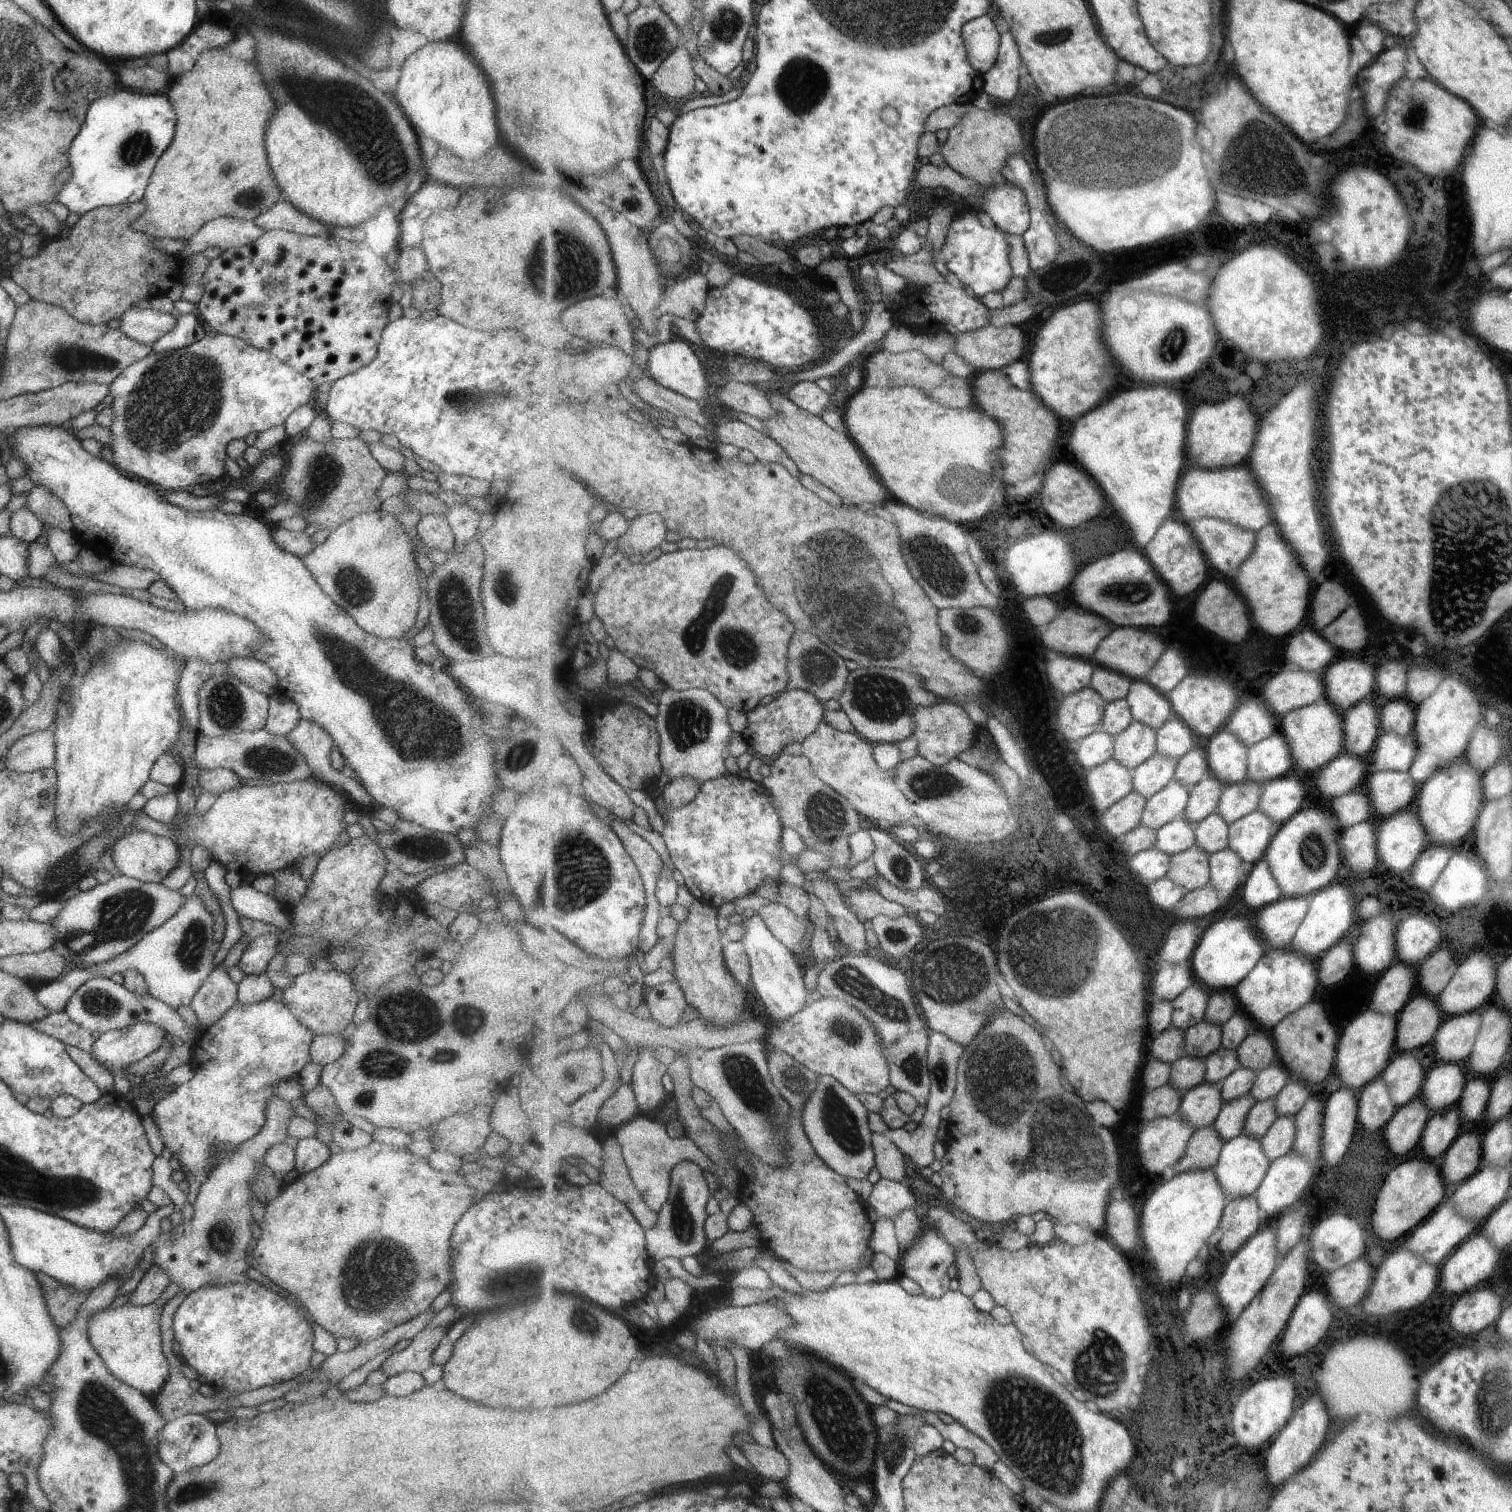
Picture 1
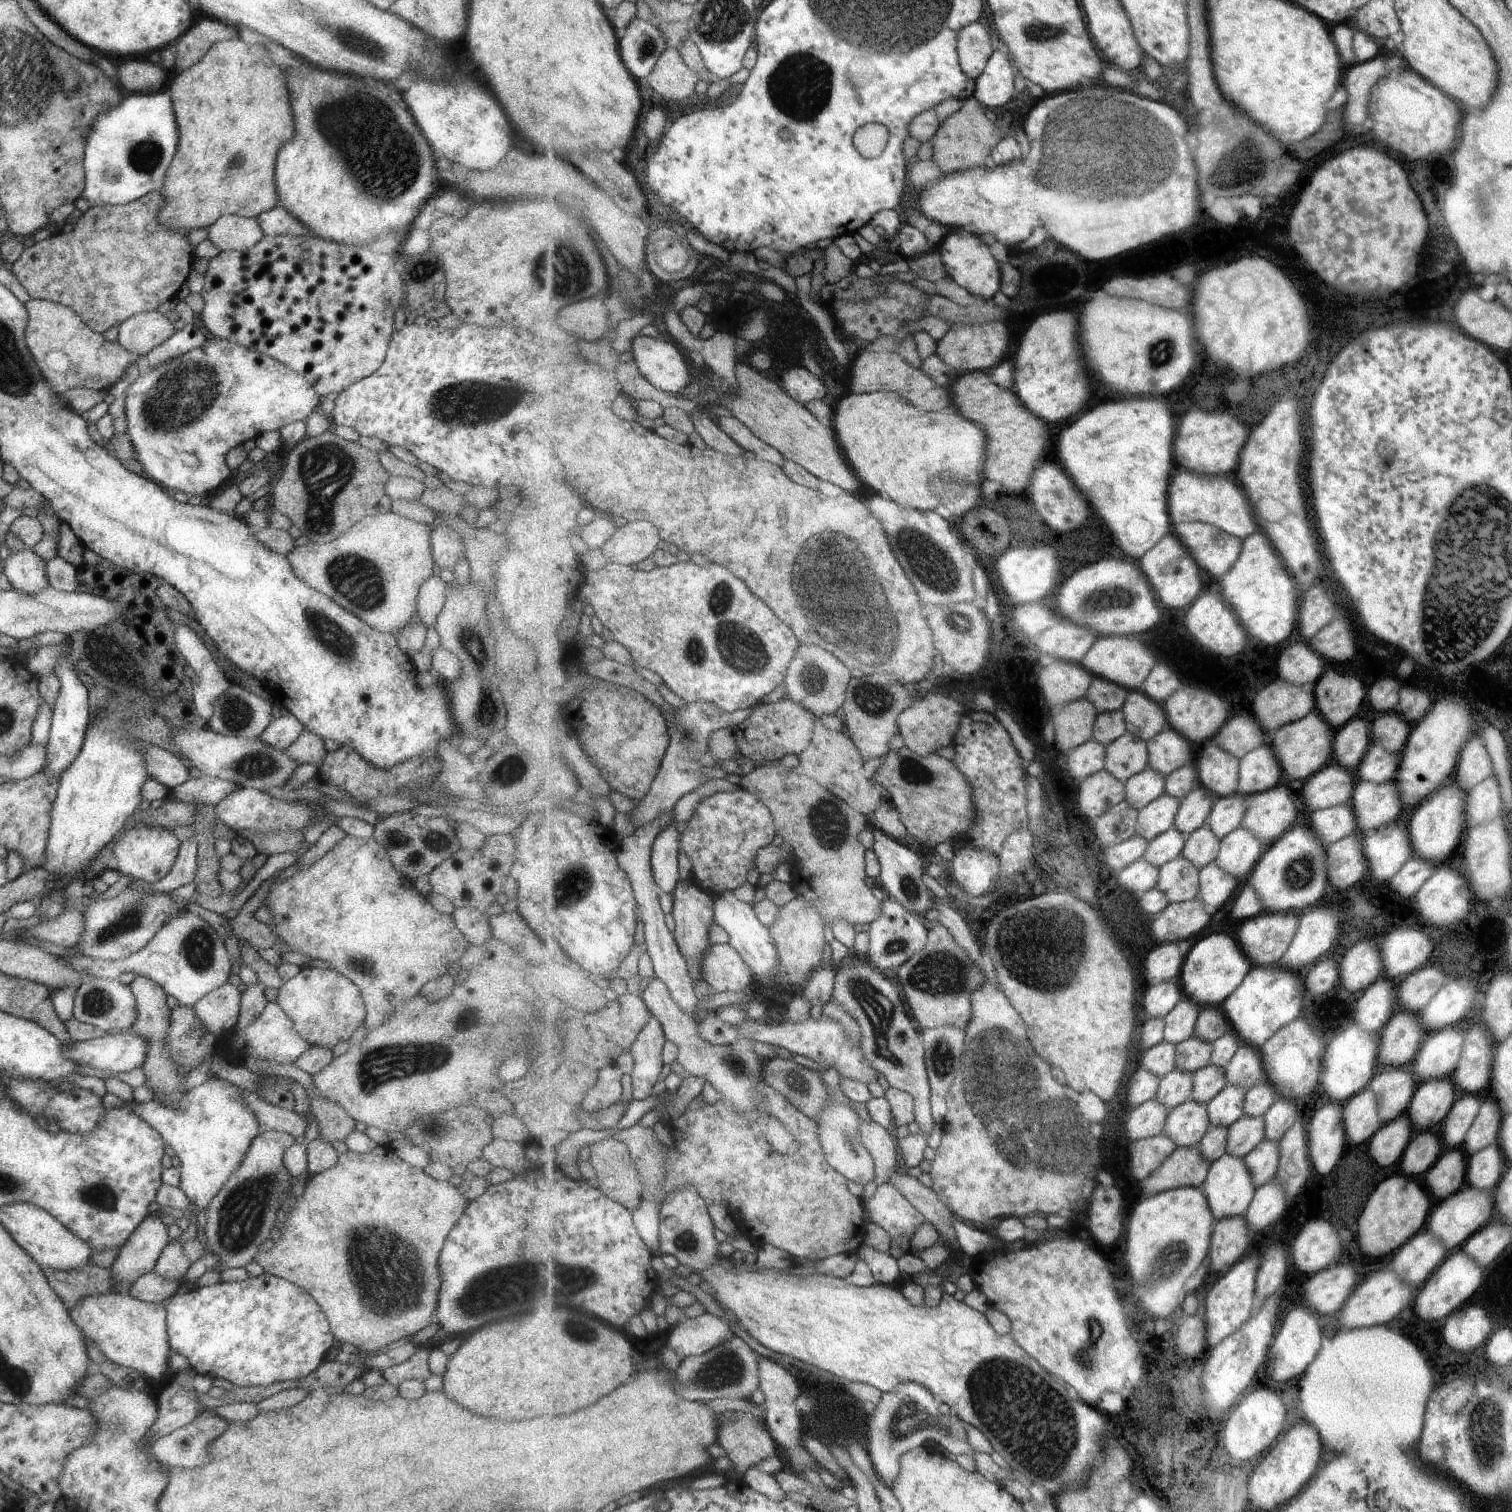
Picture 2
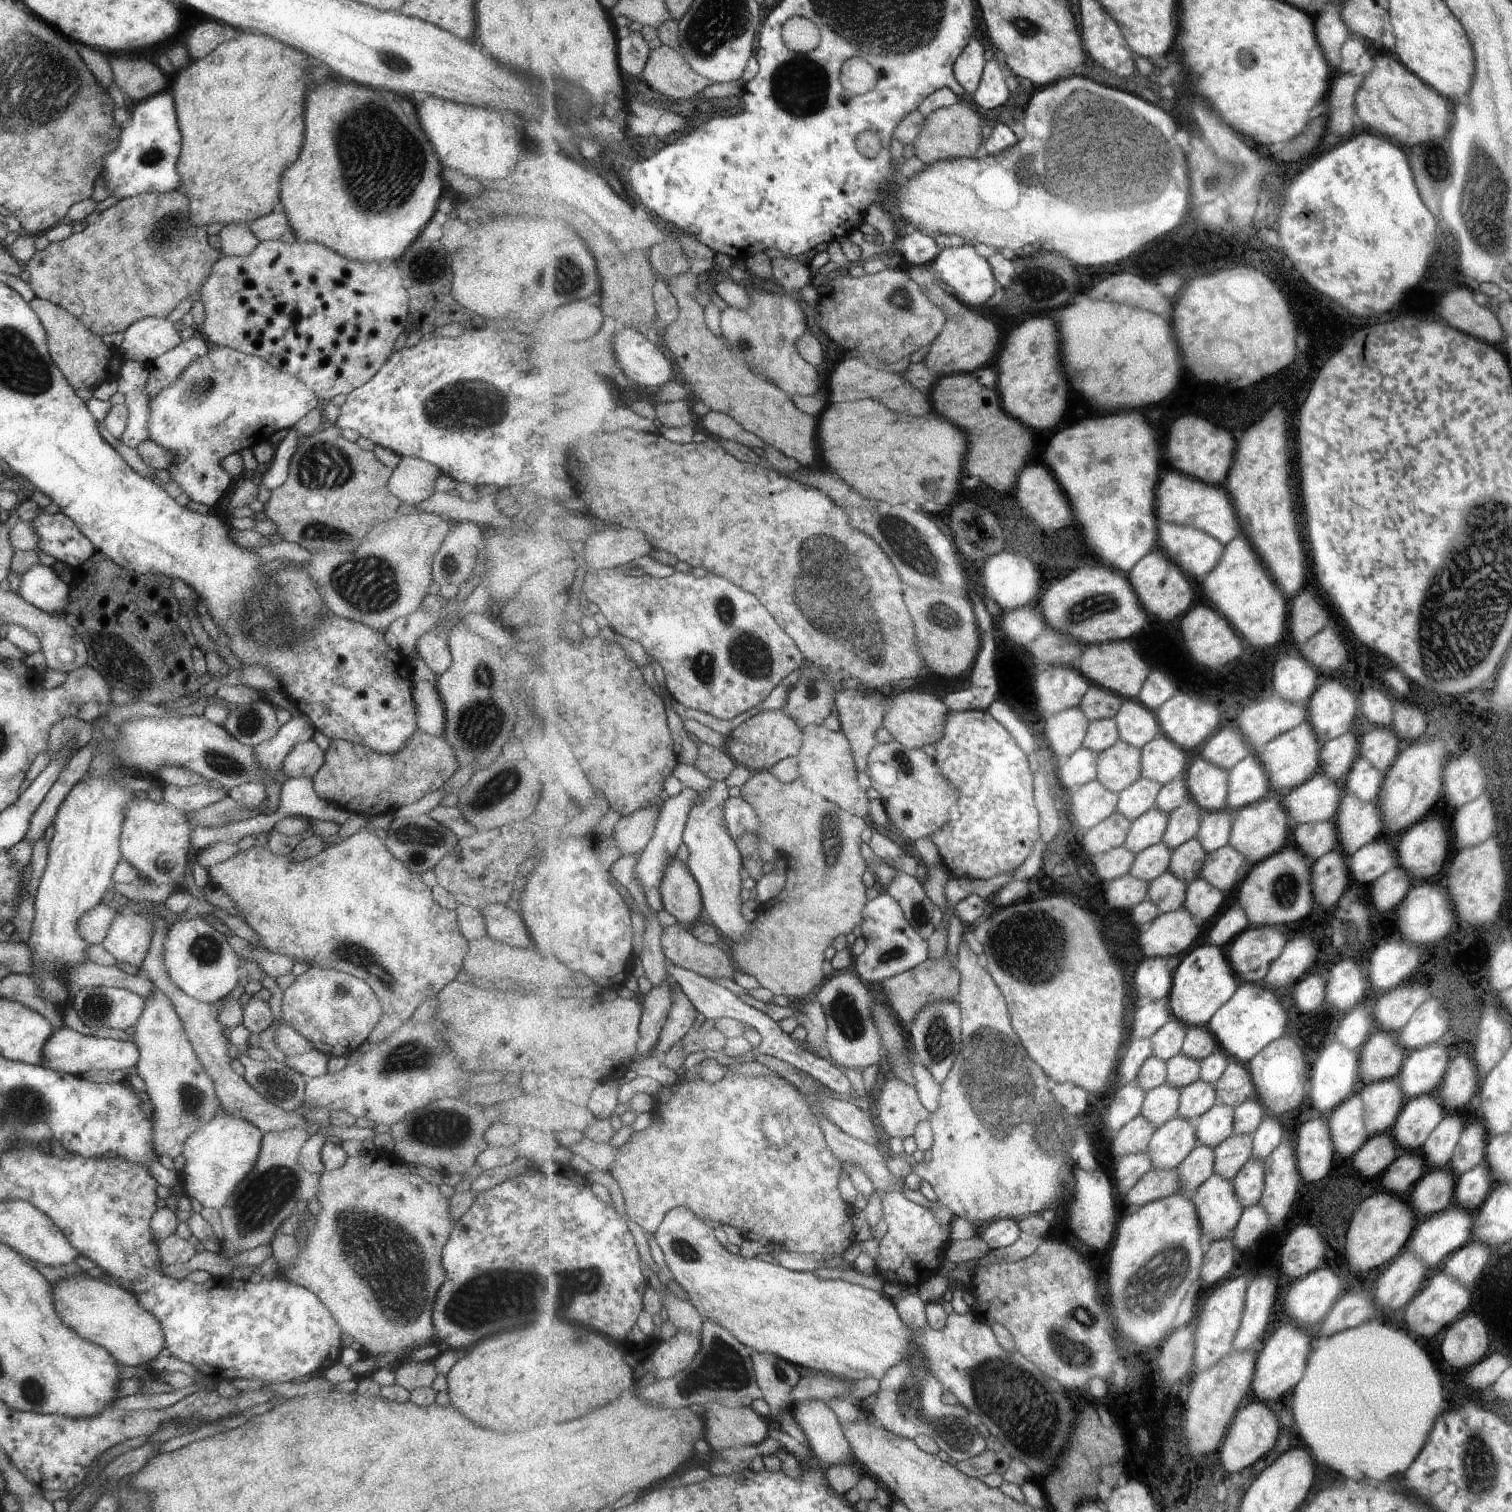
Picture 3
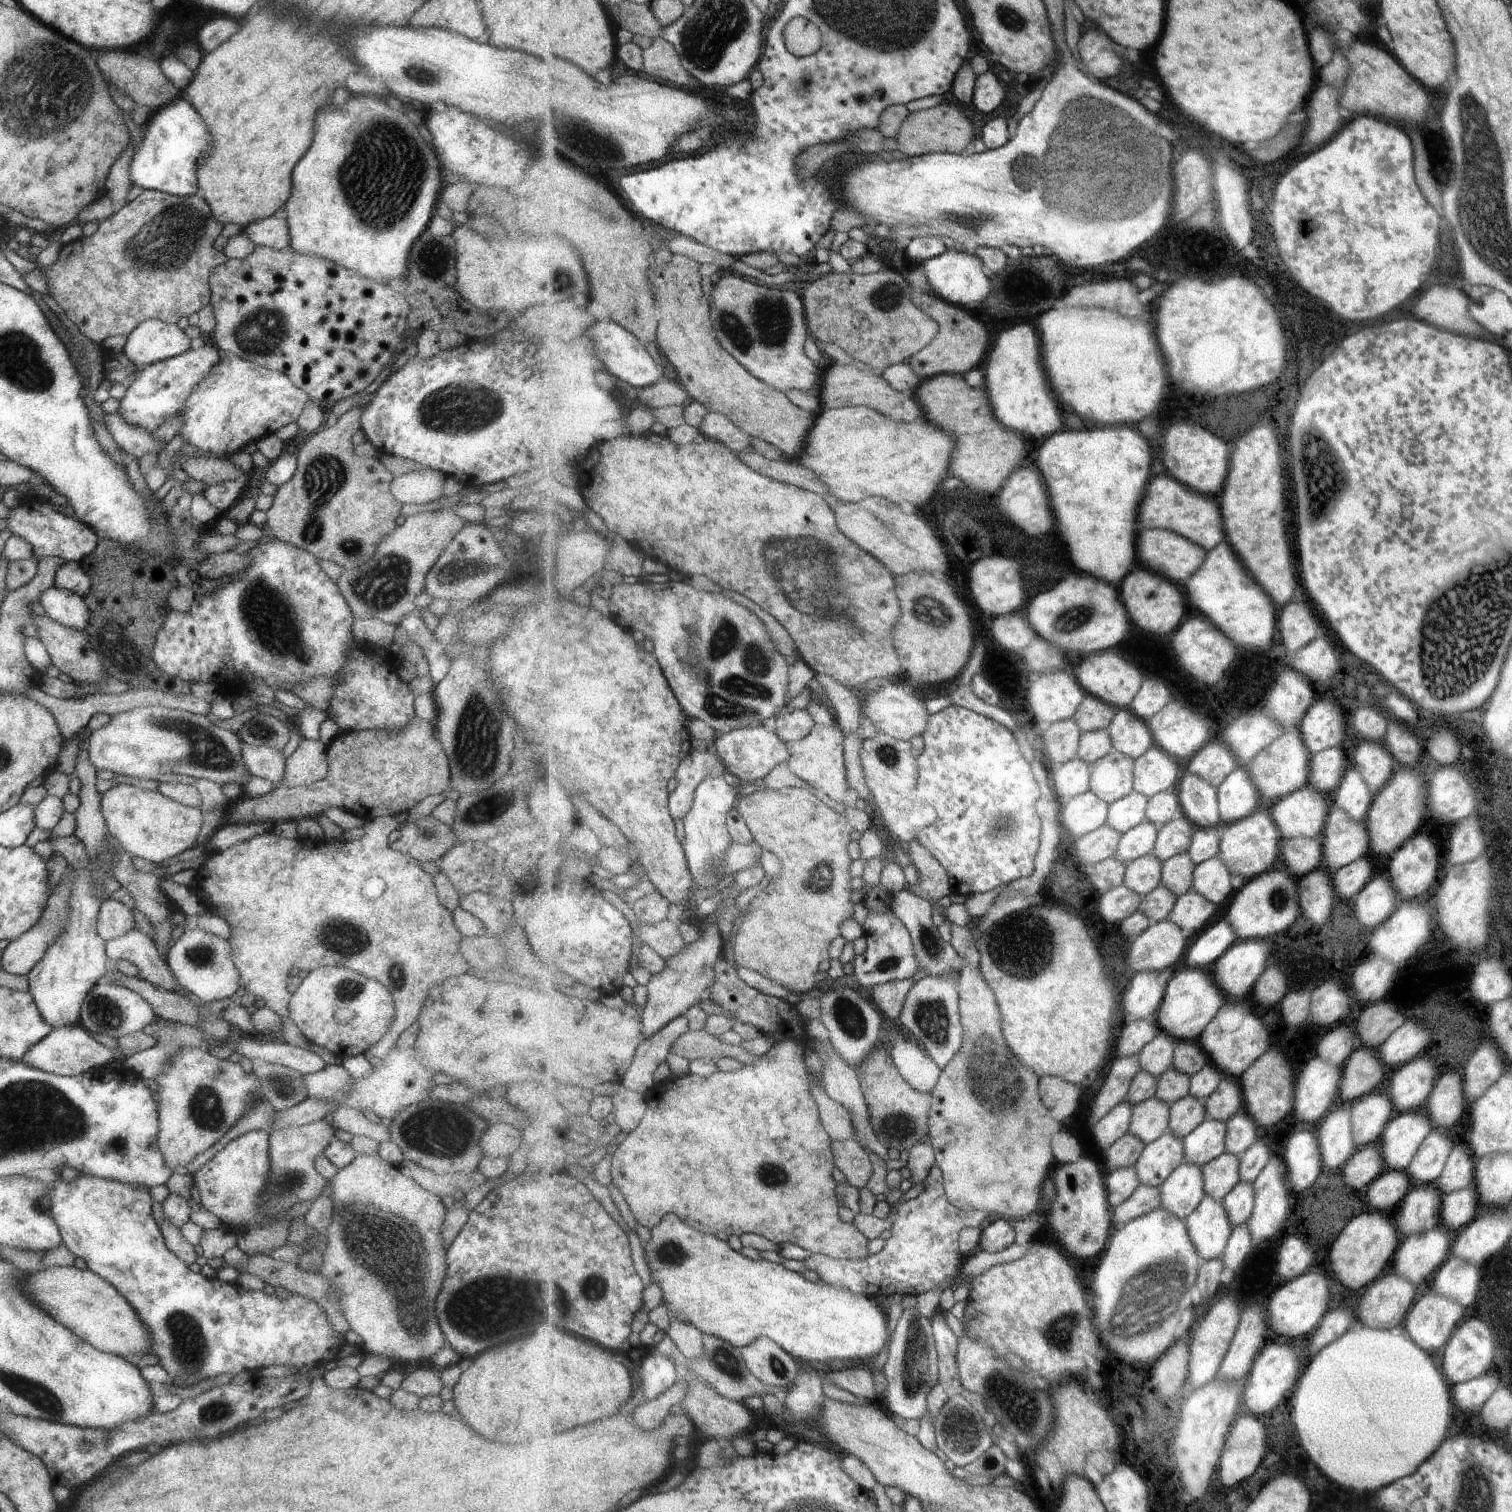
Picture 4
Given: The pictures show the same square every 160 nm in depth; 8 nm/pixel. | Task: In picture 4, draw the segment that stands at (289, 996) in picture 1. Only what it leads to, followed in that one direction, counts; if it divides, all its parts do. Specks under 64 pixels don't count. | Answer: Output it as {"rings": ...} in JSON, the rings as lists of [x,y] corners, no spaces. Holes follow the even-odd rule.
{"rings":[[[327,965],[308,971],[301,984],[297,985],[287,1005],[286,1023],[295,1024],[310,1044],[324,1048],[343,1059],[359,1053],[365,1054],[366,1050],[387,1032],[394,1019],[395,1009],[392,994],[387,988],[383,988],[383,984],[369,980],[357,972],[351,972],[343,966]]]}

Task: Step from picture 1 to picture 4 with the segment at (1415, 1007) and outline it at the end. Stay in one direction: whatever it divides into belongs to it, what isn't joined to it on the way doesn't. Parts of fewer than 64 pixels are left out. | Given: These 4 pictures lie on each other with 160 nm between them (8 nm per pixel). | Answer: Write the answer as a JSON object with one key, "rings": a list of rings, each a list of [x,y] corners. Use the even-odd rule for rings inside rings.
{"rings":[[[1355,1049],[1347,1059],[1347,1064],[1343,1064],[1343,1084],[1339,1084],[1339,1100],[1343,1102],[1351,1102],[1369,1094],[1383,1078],[1383,1068],[1377,1062],[1374,1050]]]}

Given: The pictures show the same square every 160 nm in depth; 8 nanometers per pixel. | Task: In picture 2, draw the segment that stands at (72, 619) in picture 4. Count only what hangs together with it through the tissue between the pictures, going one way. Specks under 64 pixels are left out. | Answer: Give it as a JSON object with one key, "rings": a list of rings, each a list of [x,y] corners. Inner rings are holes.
{"rings":[[[30,548],[10,551],[2,571],[9,581],[11,589],[31,594],[49,587],[45,561],[31,552]]]}

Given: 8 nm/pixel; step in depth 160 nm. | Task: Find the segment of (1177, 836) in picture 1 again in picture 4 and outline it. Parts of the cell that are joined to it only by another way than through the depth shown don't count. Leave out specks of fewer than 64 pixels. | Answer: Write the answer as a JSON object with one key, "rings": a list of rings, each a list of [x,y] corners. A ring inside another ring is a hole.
{"rings":[[[1155,854],[1138,858],[1127,865],[1124,884],[1136,893],[1145,896],[1162,884],[1164,863]]]}

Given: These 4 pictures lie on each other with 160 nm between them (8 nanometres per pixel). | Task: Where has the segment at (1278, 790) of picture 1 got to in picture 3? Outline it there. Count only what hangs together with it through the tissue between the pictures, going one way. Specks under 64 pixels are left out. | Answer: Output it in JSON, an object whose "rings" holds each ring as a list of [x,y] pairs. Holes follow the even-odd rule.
{"rings":[[[1269,800],[1263,804],[1255,803],[1234,812],[1234,827],[1230,844],[1241,850],[1249,858],[1250,867],[1278,853],[1287,846],[1287,818],[1279,802]]]}

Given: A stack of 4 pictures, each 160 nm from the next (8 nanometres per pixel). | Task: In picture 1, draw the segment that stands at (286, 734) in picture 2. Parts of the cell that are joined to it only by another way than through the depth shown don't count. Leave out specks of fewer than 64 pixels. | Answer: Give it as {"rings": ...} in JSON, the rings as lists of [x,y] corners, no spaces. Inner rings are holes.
{"rings":[[[287,694],[268,696],[268,713],[264,729],[274,735],[285,736],[300,719],[297,705]]]}

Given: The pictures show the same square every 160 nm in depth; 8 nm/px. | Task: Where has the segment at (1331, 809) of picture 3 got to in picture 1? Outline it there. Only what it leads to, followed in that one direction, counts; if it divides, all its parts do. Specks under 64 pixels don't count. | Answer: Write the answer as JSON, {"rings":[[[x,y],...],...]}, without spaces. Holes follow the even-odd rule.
{"rings":[[[1347,752],[1343,753],[1343,756],[1336,756],[1335,760],[1324,768],[1325,770],[1319,776],[1319,784],[1317,784],[1321,790],[1319,796],[1332,800],[1351,792],[1363,776],[1361,762]]]}

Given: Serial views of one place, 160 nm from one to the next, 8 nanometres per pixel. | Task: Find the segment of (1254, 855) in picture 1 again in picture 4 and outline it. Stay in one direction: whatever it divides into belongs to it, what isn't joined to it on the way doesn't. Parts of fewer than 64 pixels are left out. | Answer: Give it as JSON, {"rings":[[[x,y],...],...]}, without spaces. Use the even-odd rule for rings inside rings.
{"rings":[[[1219,856],[1198,864],[1194,873],[1193,890],[1218,907],[1235,893],[1231,886],[1233,873]]]}

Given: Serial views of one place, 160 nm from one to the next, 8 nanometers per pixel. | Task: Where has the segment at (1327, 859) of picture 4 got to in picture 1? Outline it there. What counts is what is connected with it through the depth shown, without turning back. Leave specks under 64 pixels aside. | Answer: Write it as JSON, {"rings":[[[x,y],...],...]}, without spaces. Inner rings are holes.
{"rings":[[[1377,771],[1363,782],[1367,784],[1367,798],[1375,819],[1387,818],[1403,810],[1415,796],[1415,782],[1407,771]]]}

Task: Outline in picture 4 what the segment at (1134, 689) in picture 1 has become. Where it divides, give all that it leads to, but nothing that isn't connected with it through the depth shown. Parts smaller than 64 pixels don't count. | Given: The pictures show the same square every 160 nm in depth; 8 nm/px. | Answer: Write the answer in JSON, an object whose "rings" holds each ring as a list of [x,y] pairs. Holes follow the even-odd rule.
{"rings":[[[1120,709],[1107,731],[1116,750],[1135,760],[1141,758],[1154,745],[1154,736],[1147,722],[1135,716],[1129,709]]]}

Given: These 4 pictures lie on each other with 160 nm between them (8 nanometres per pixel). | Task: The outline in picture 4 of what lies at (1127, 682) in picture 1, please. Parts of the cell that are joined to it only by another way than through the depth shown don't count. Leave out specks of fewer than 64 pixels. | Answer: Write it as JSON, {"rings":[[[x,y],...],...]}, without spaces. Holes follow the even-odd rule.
{"rings":[[[1087,694],[1074,719],[1077,721],[1082,734],[1102,731],[1107,730],[1118,711],[1119,708],[1097,698],[1095,695]]]}

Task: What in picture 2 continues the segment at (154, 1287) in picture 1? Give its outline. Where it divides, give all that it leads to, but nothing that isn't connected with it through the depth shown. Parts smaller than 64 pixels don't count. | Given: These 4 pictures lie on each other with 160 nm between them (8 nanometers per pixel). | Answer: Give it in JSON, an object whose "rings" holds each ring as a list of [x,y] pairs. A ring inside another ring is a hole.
{"rings":[[[169,1240],[161,1249],[151,1271],[159,1276],[176,1280],[183,1277],[191,1263],[184,1253],[182,1244],[176,1240]]]}

